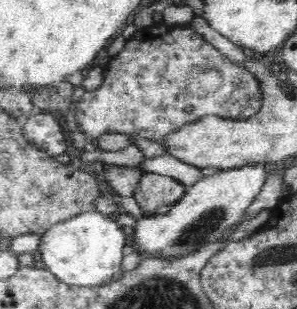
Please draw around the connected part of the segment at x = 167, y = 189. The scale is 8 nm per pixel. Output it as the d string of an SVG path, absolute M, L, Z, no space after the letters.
M144 172L132 196L145 215L152 215L173 206L185 195L186 188L173 178Z

